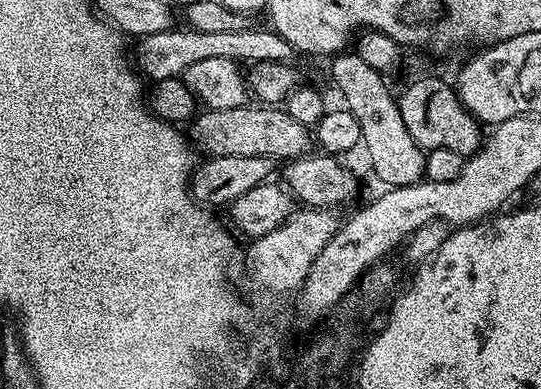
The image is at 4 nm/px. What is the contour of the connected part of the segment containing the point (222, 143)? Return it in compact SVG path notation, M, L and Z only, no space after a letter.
M247 105L215 111L206 109L189 127L188 135L193 146L199 152L207 151L205 154L210 157L264 157L275 161L289 161L300 159L312 151L311 128L300 125L296 117L292 117L278 105Z

